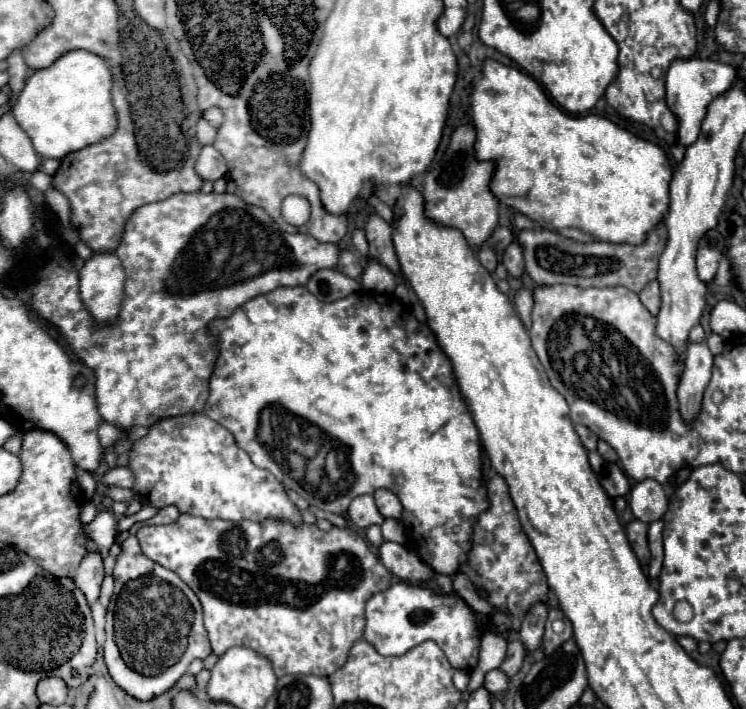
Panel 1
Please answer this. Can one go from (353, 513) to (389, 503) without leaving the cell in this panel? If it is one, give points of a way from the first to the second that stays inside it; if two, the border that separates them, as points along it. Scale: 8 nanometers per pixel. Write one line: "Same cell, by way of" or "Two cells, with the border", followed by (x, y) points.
Two cells, with the border (373, 494), (378, 511), (380, 511), (380, 513), (385, 518)

